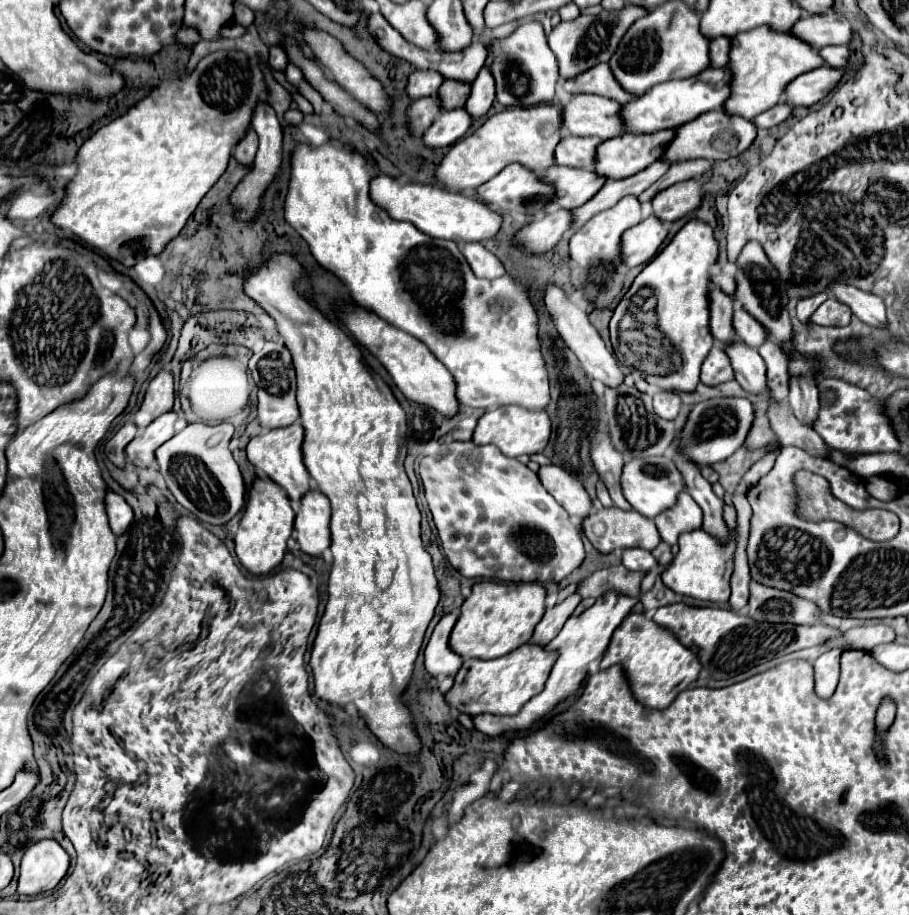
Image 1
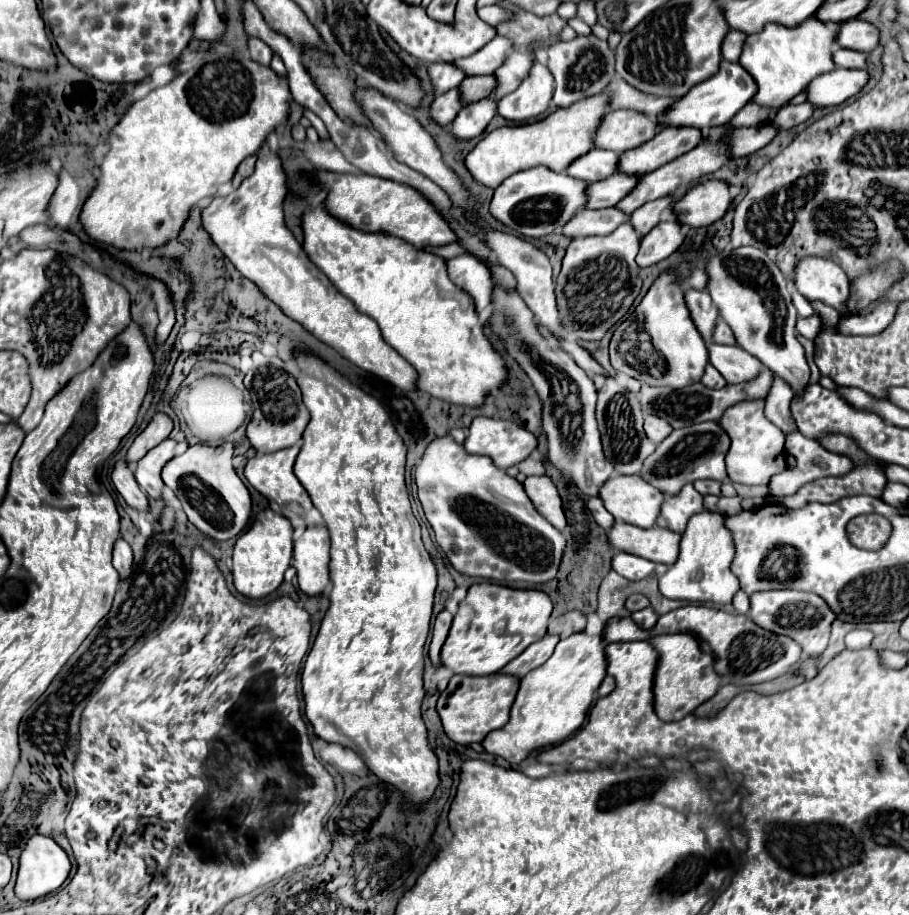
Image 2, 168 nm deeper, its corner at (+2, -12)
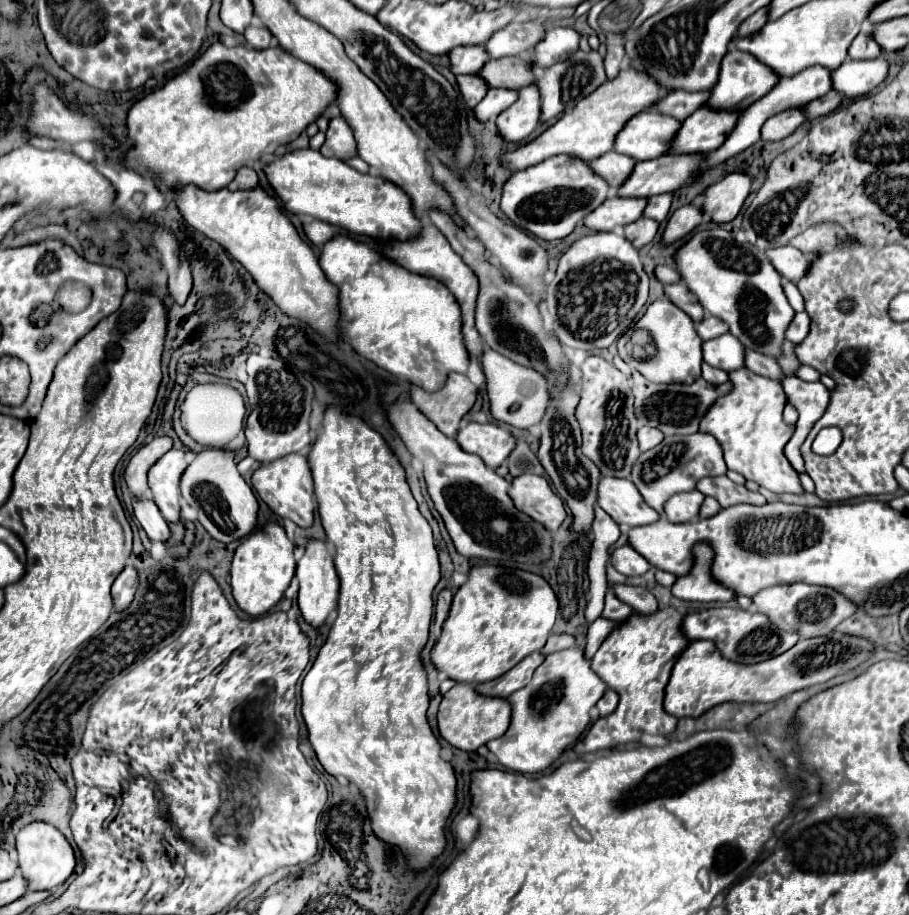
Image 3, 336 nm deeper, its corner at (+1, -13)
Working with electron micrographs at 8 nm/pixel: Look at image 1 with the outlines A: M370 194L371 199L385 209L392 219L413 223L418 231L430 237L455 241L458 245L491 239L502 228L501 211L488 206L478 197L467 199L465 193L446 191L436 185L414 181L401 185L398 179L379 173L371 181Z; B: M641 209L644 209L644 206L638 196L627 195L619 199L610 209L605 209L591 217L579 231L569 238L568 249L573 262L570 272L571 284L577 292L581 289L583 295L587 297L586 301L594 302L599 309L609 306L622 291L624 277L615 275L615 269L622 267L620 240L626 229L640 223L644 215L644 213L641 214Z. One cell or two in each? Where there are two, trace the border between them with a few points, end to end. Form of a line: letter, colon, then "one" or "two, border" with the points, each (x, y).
A: one
B: one

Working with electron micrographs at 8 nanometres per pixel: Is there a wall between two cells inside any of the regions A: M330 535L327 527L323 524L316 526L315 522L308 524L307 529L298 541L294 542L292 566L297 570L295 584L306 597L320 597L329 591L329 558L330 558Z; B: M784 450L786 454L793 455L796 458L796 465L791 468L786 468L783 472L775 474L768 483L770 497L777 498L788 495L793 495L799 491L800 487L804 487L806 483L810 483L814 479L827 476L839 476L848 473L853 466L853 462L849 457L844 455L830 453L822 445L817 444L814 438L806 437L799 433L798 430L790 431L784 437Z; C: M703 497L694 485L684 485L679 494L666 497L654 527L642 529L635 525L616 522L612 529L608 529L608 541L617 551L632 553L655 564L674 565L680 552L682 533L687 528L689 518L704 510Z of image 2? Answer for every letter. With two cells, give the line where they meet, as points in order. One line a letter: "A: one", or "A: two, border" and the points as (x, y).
A: one
B: one
C: two, border (656, 523), (658, 526), (681, 534)

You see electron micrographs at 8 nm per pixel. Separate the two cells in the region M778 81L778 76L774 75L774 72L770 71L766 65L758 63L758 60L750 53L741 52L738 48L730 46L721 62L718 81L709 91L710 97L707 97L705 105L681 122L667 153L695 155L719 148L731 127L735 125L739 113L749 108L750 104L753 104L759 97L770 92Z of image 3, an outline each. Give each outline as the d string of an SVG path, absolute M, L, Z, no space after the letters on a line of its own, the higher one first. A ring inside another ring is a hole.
M730 46L721 62L718 81L709 91L710 97L707 97L705 105L710 111L740 113L749 108L759 97L770 92L778 81L778 76L774 75L766 65L758 63L750 53L741 52L738 48Z
M702 105L681 122L667 153L695 155L719 148L731 127L735 125L738 115L736 112L710 111L706 105Z

